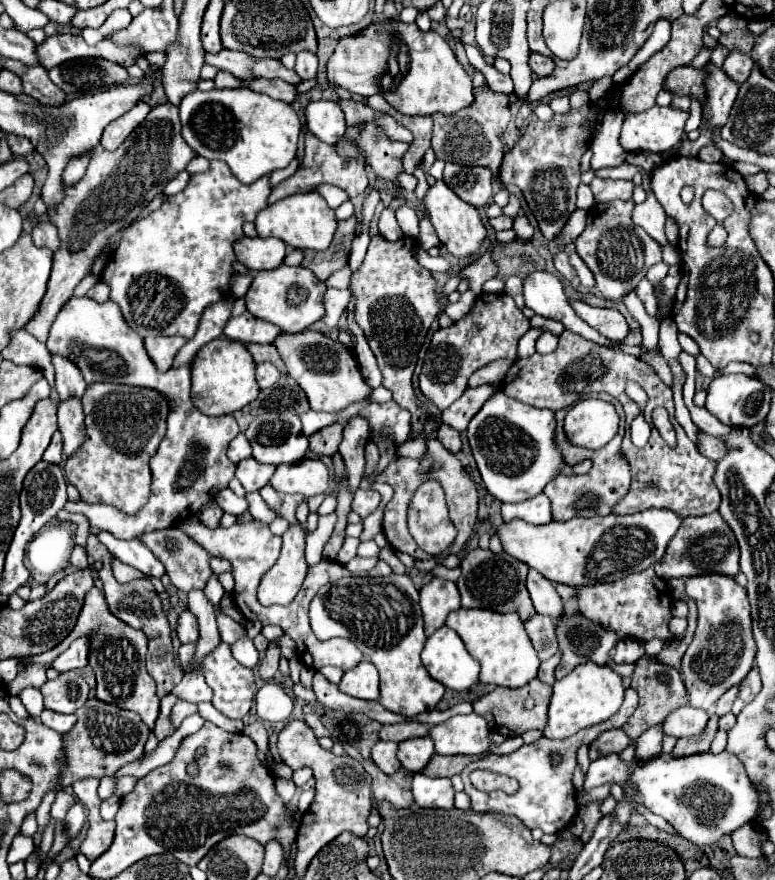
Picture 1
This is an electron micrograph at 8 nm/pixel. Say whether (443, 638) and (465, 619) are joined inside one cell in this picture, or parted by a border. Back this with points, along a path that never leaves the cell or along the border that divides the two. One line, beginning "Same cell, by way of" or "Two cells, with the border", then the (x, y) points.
Two cells, with the border (445, 626), (457, 632), (469, 653), (480, 663), (479, 685)

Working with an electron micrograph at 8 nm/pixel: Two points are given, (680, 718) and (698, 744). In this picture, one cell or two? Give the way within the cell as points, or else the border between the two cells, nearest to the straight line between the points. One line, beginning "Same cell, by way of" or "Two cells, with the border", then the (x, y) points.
Two cells, with the border (678, 738), (694, 737), (695, 735), (700, 735), (706, 729), (707, 723), (710, 719), (710, 713)

